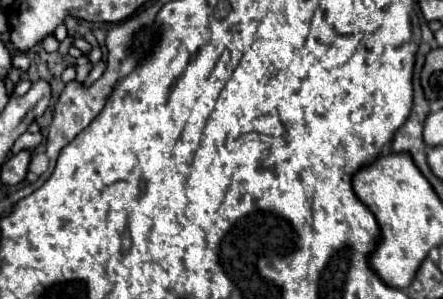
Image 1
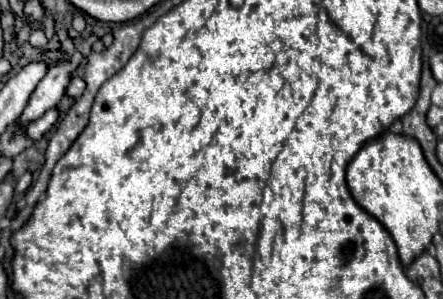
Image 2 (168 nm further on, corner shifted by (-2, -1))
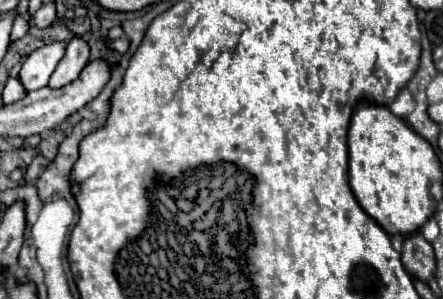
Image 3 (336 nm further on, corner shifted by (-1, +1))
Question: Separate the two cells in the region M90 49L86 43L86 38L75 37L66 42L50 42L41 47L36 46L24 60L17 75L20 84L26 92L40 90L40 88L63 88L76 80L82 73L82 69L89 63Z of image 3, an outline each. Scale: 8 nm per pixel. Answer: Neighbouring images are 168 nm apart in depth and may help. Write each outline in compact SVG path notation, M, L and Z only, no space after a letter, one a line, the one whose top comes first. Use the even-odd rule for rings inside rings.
M75 37L68 41L62 60L56 65L54 73L48 81L48 88L63 88L76 80L82 73L82 69L89 63L90 49L86 38Z
M50 42L41 47L36 46L24 60L17 75L26 92L45 88L58 62L62 60L67 42Z

